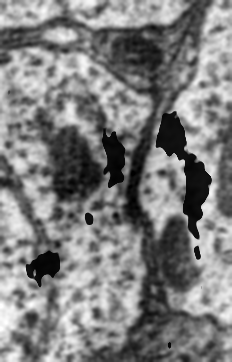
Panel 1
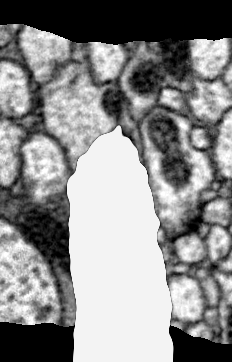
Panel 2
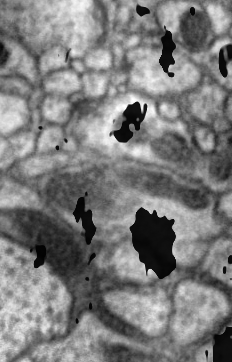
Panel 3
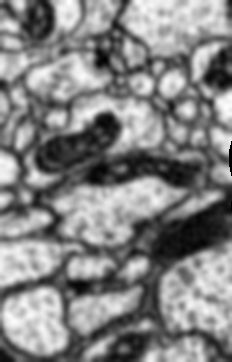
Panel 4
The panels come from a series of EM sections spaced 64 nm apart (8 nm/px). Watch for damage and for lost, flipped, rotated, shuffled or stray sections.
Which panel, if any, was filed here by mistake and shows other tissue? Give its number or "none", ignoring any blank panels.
1

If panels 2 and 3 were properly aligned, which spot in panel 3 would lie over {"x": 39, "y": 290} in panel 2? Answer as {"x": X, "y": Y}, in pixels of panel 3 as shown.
{"x": 3, "y": 256}

